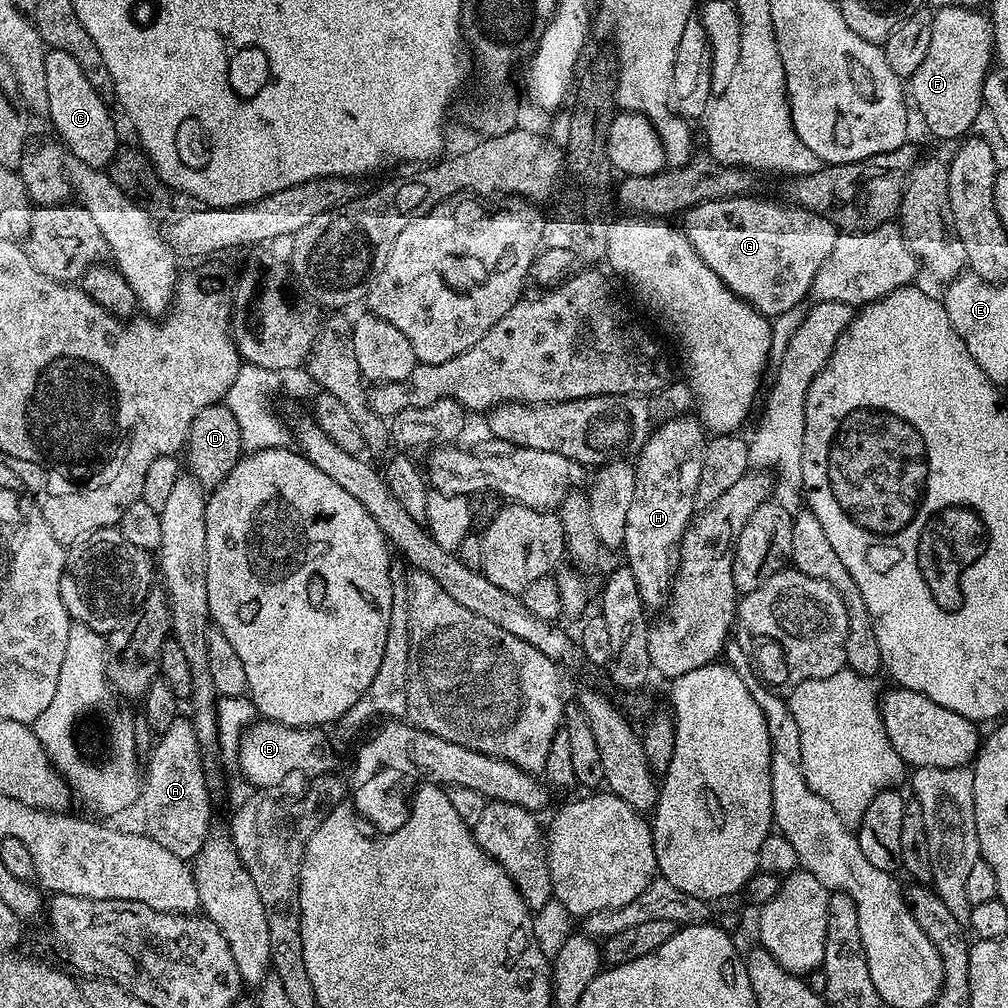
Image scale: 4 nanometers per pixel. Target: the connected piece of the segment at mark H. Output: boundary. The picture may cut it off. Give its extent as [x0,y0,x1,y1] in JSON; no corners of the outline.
[622,414,706,610]

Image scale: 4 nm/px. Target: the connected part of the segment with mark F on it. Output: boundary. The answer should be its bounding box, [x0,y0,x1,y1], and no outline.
[910,5,994,142]

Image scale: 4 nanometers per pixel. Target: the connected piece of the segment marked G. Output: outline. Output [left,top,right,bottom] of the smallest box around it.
[682,195,838,318]

